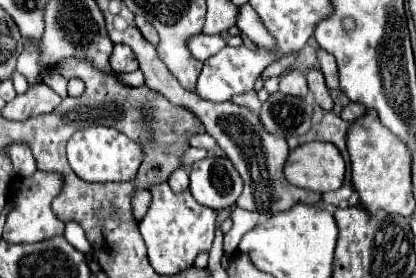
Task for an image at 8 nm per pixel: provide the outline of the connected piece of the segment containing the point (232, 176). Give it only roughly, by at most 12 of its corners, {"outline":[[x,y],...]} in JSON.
{"outline":[[227,158],[191,166],[193,198],[213,210],[235,204],[241,176]]}

